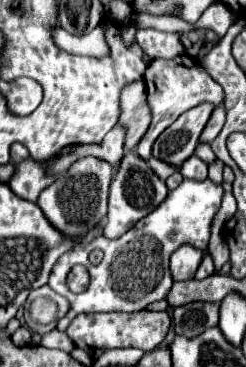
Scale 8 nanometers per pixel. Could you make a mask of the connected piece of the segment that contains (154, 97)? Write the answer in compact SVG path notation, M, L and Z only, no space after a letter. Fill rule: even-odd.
M181 55L181 57L175 57L175 59L153 59L145 69L143 81L145 81L145 91L147 91L147 103L149 103L151 113L153 113L151 127L149 127L149 131L145 133L145 137L139 141L139 145L135 149L135 153L139 153L139 157L143 157L143 159L149 159L153 141L181 113L185 113L187 109L191 109L199 103L205 103L205 101L209 101L213 105L219 105L223 101L223 89L217 85L217 81L207 77L207 71L203 69L203 65L197 59L189 57L189 55Z

